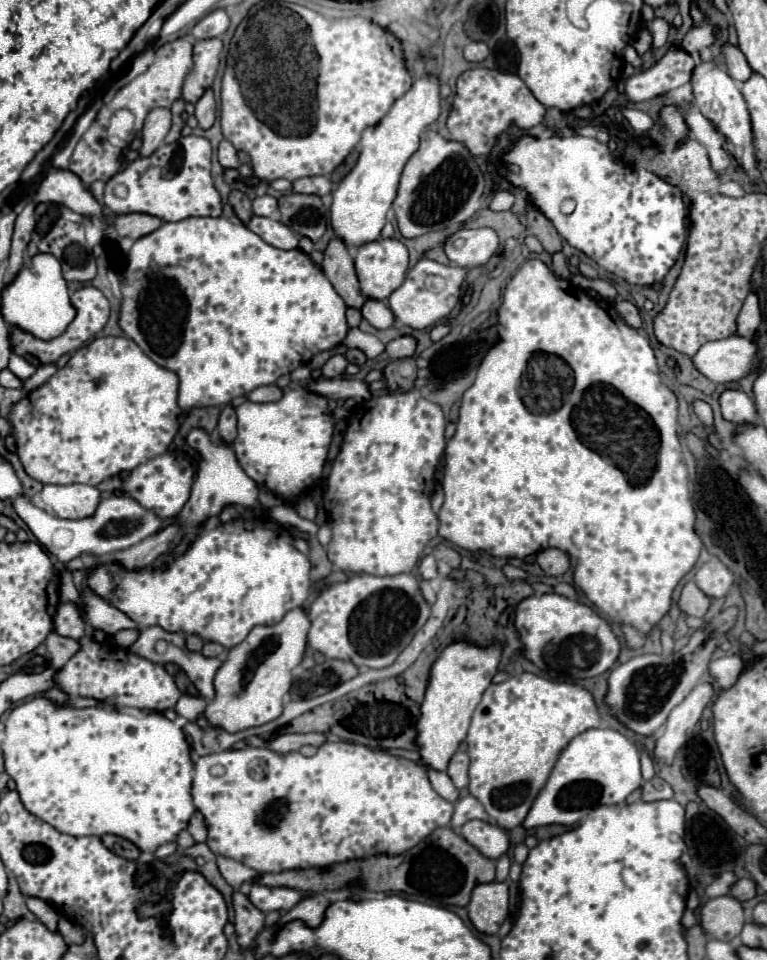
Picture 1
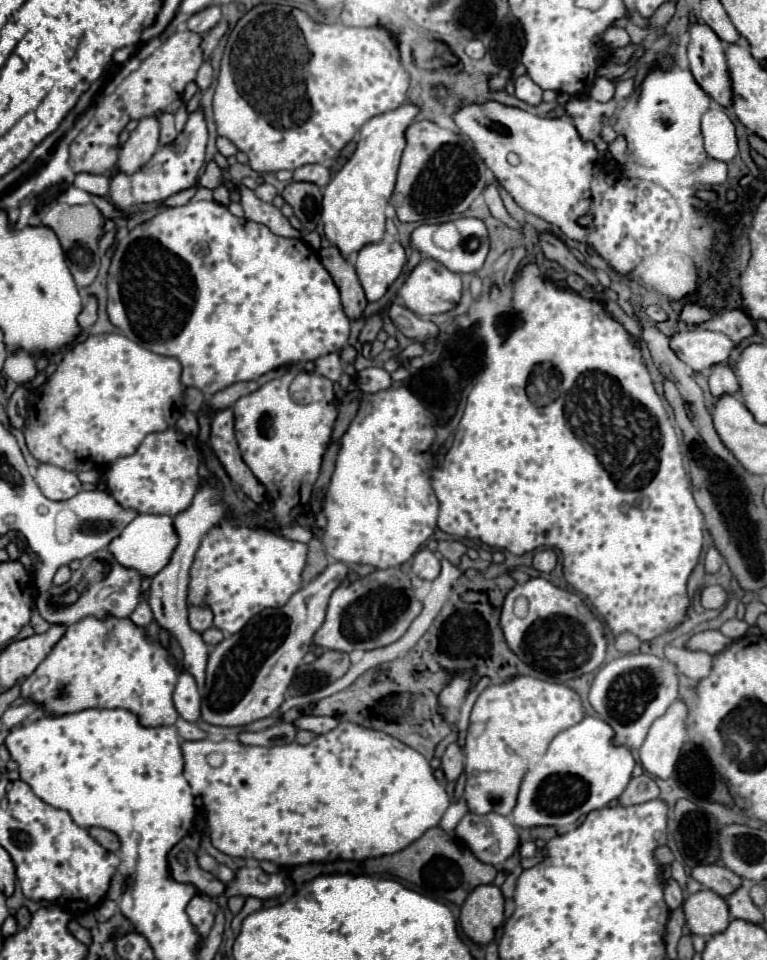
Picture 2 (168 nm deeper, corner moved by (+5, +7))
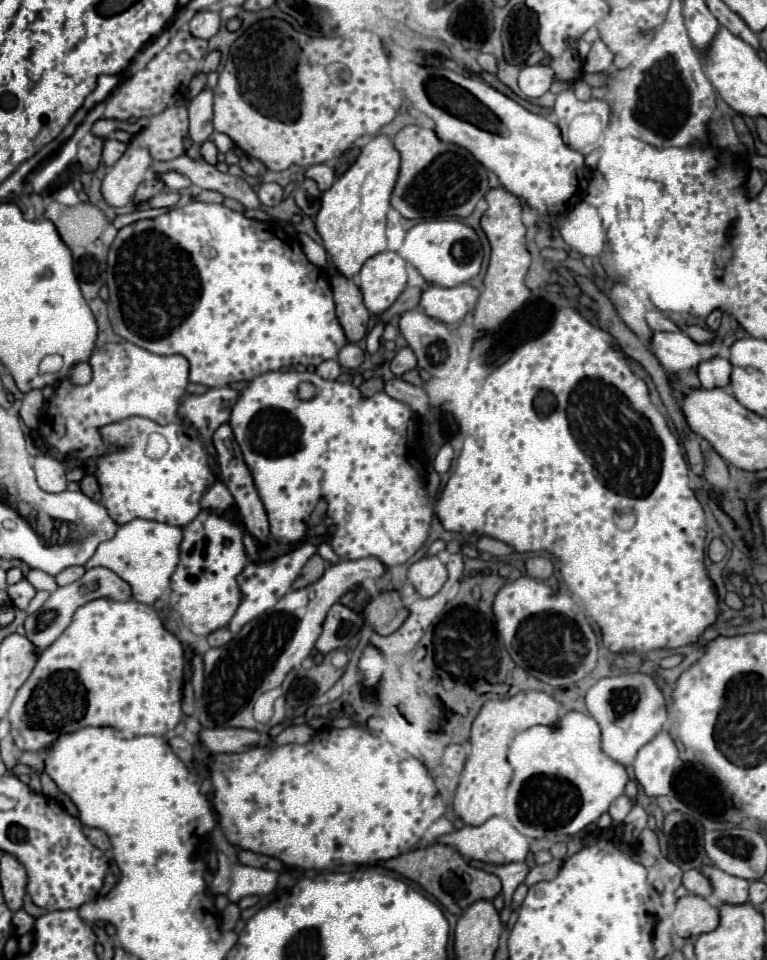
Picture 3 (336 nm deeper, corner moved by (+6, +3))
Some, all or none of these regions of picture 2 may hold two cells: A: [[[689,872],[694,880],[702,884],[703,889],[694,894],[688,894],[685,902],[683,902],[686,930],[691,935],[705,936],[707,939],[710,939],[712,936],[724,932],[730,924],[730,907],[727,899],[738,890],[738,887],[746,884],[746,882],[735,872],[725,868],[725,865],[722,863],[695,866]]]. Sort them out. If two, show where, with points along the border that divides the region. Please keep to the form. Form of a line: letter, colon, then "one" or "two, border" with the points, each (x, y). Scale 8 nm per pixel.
A: two, border (703, 888), (709, 888), (726, 899)

